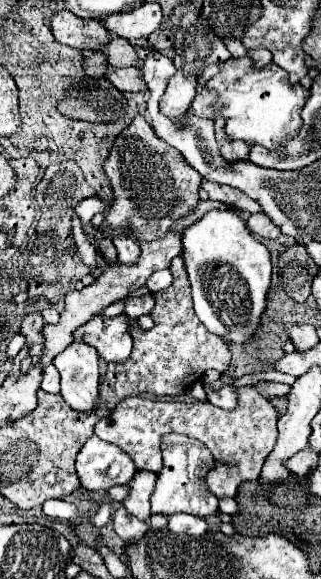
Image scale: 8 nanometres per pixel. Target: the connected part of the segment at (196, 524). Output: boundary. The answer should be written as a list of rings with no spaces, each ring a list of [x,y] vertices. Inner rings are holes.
[[[172,514],[168,516],[168,530],[174,534],[202,536],[202,532],[208,530],[208,524],[204,518],[198,518],[192,514]]]

